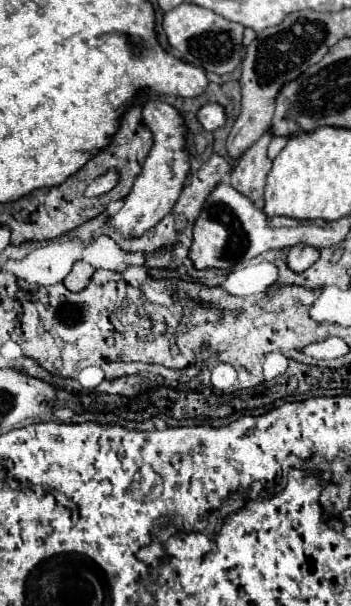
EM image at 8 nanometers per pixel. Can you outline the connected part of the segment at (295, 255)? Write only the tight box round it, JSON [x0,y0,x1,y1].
[287,245,319,273]

